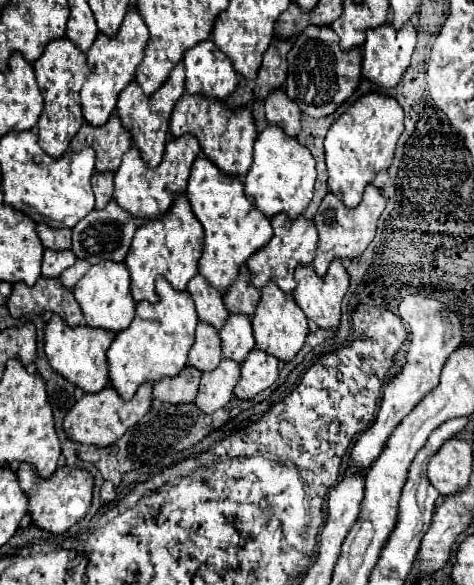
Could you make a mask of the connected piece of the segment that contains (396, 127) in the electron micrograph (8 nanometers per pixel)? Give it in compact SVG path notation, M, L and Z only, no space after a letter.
M376 92L360 96L336 122L332 122L324 148L328 166L328 188L346 206L356 206L362 200L364 188L374 176L392 164L396 142L404 132L404 110L392 96Z

